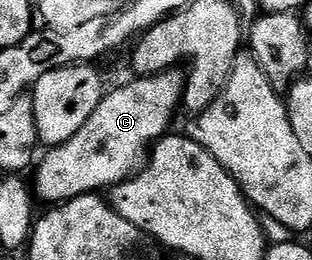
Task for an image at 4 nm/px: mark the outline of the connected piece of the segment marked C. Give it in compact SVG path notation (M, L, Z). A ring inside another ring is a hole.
M179 68L168 69L165 73L153 73L151 75L142 75L137 79L132 79L129 85L120 85L116 90L105 92L104 98L98 103L98 107L94 111L94 115L90 115L90 119L86 119L86 123L82 123L82 131L78 131L78 135L74 135L70 139L66 139L66 143L61 145L53 145L47 150L48 154L39 158L38 164L35 166L34 174L36 173L36 185L34 181L34 193L37 198L40 197L44 201L49 201L49 206L55 207L63 205L64 202L80 197L84 193L100 193L101 191L111 190L117 185L123 185L129 177L133 176L145 164L146 158L150 153L150 146L159 141L161 137L165 136L169 132L168 129L172 125L172 120L176 117L176 112L181 112L182 102L184 100L184 87L186 84L185 74L180 74Z

